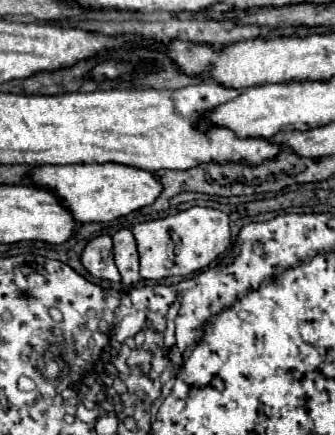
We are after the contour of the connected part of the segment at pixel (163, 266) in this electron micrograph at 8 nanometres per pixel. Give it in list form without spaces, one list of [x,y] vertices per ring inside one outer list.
[[[191,207],[177,215],[138,223],[131,231],[136,244],[141,246],[141,277],[155,281],[171,275],[191,275],[207,267],[231,243],[229,217],[209,207]]]

